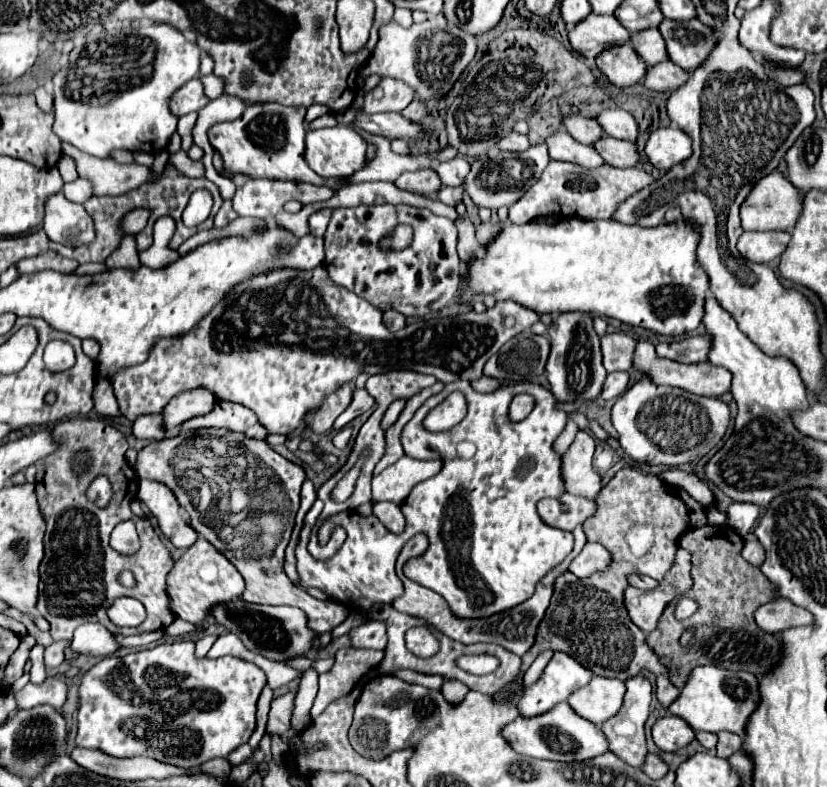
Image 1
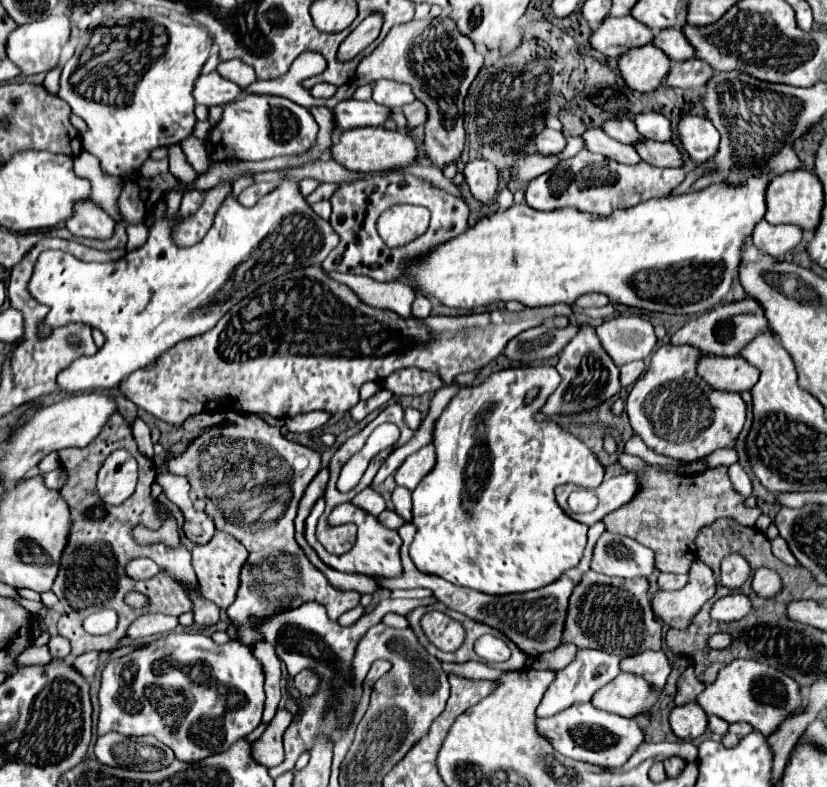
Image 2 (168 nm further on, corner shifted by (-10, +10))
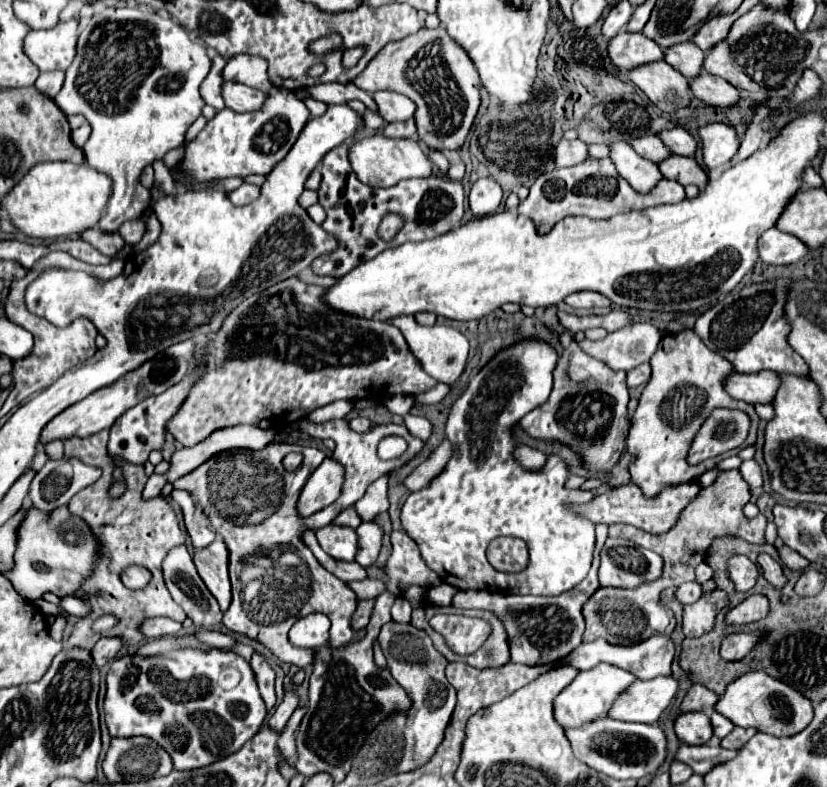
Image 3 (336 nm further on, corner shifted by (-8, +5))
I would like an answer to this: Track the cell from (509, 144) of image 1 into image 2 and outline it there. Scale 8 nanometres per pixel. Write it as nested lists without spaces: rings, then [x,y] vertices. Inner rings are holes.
[[[544,129],[540,135],[534,137],[534,141],[542,155],[558,155],[566,147],[566,137],[562,135],[562,131],[554,129]]]

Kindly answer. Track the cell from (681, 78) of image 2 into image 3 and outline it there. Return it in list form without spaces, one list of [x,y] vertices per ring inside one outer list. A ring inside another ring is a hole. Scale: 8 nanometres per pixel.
[[[700,74],[698,78],[690,78],[690,92],[710,104],[710,106],[732,106],[734,102],[738,102],[738,92],[724,80],[712,74]]]

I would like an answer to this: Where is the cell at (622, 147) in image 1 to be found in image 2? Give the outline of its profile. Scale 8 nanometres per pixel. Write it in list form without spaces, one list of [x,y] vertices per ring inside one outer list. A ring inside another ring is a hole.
[[[640,141],[634,145],[640,157],[654,167],[682,167],[682,151],[674,143],[658,143],[658,141]]]

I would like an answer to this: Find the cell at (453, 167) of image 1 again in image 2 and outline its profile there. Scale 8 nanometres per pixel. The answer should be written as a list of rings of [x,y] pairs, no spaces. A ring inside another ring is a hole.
[[[484,159],[468,161],[464,167],[464,177],[476,201],[486,205],[496,197],[500,175],[498,175],[498,169],[490,161],[484,161]]]

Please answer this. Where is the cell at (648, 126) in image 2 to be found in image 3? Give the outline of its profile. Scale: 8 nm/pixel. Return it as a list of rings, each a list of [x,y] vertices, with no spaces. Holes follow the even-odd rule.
[[[682,126],[660,130],[658,138],[662,138],[662,142],[666,142],[666,146],[670,146],[674,154],[682,154],[682,156],[694,156],[696,146],[698,146],[696,140]]]

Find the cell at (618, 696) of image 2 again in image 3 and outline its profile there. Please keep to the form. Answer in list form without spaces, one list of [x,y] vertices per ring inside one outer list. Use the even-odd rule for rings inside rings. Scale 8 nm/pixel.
[[[658,676],[654,680],[632,682],[610,706],[610,718],[622,722],[654,724],[668,708],[678,692],[678,684],[672,676]]]

